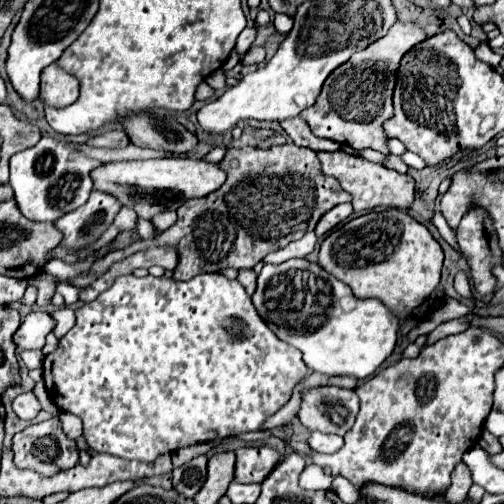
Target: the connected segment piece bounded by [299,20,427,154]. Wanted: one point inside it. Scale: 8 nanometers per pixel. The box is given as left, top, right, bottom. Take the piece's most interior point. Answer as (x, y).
(356, 100)

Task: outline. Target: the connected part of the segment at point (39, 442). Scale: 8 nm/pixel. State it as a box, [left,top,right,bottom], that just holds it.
[13,418,79,476]

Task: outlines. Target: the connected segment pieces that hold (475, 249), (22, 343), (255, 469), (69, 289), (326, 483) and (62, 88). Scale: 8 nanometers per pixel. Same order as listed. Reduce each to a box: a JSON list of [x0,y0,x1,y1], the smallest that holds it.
[[455,210,501,296],[13,310,55,350],[235,446,283,482],[57,282,79,306],[299,464,333,490],[41,62,79,106]]

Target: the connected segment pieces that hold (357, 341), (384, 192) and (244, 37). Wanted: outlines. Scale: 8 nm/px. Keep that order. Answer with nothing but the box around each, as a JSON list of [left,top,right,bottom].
[[253,258,403,378],[317,150,415,212],[235,28,255,62]]

